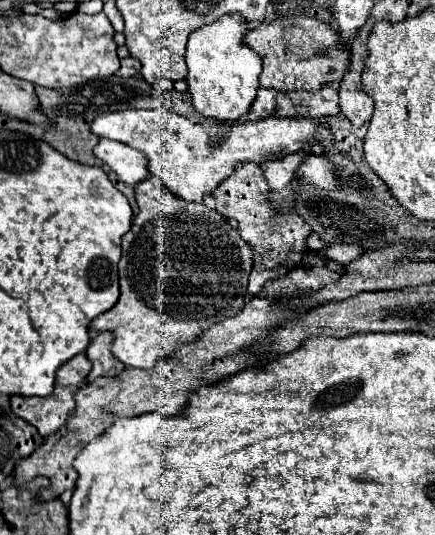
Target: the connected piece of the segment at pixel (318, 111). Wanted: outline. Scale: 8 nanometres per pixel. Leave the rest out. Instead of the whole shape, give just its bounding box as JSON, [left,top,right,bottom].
[290,86,338,118]

